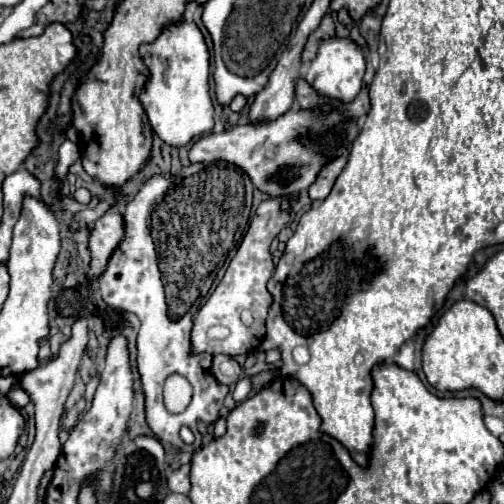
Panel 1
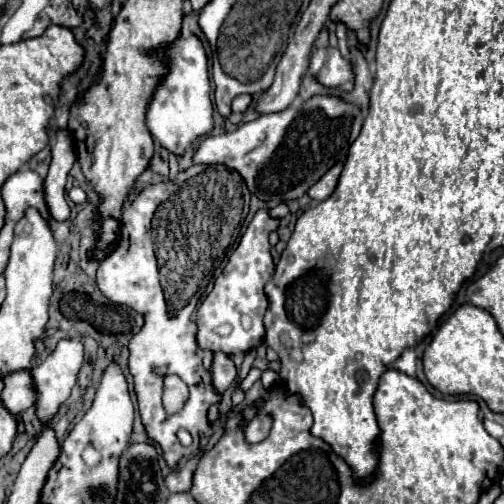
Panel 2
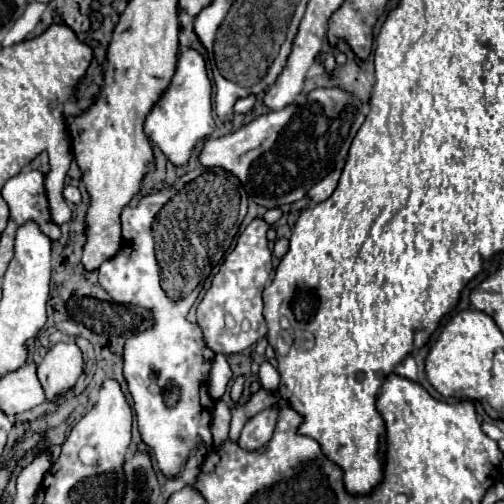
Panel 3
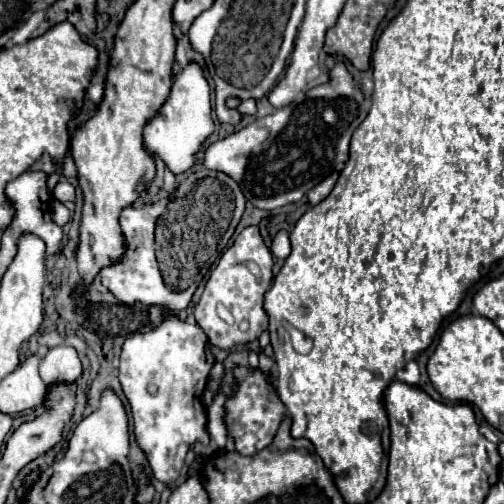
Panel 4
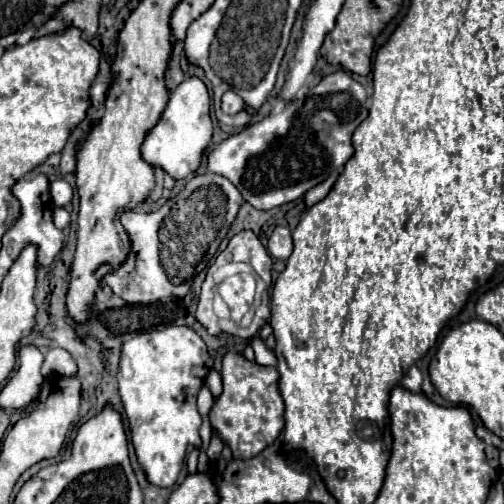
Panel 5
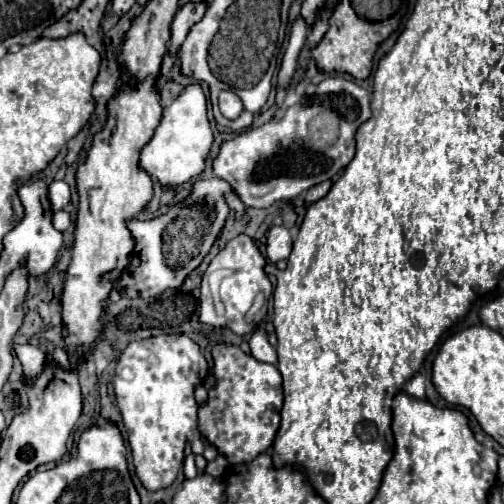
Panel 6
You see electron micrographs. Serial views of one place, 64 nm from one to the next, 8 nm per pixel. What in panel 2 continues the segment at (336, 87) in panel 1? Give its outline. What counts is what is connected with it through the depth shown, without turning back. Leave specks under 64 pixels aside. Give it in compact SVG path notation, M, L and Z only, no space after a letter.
M322 48L316 50L310 60L310 72L326 86L326 88L342 88L352 90L354 74L348 60L344 60L338 48Z

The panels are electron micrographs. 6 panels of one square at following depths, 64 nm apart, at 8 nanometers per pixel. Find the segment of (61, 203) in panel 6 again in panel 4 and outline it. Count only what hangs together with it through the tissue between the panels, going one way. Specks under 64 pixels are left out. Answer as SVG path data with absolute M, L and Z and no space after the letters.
M60 180L58 184L56 184L56 188L52 190L52 194L54 194L54 198L58 200L58 202L66 203L66 202L74 202L75 201L75 187L70 184L70 182L66 182L66 180Z

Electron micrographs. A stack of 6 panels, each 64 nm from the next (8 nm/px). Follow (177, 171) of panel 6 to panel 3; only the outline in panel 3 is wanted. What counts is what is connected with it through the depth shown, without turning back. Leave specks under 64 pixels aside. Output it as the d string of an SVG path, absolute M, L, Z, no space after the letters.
M188 48L178 56L176 74L164 92L164 96L158 100L158 104L152 108L152 112L146 118L144 132L152 144L156 144L164 156L176 166L186 166L196 144L210 136L214 130L214 118L212 118L212 84L206 74L204 58Z

